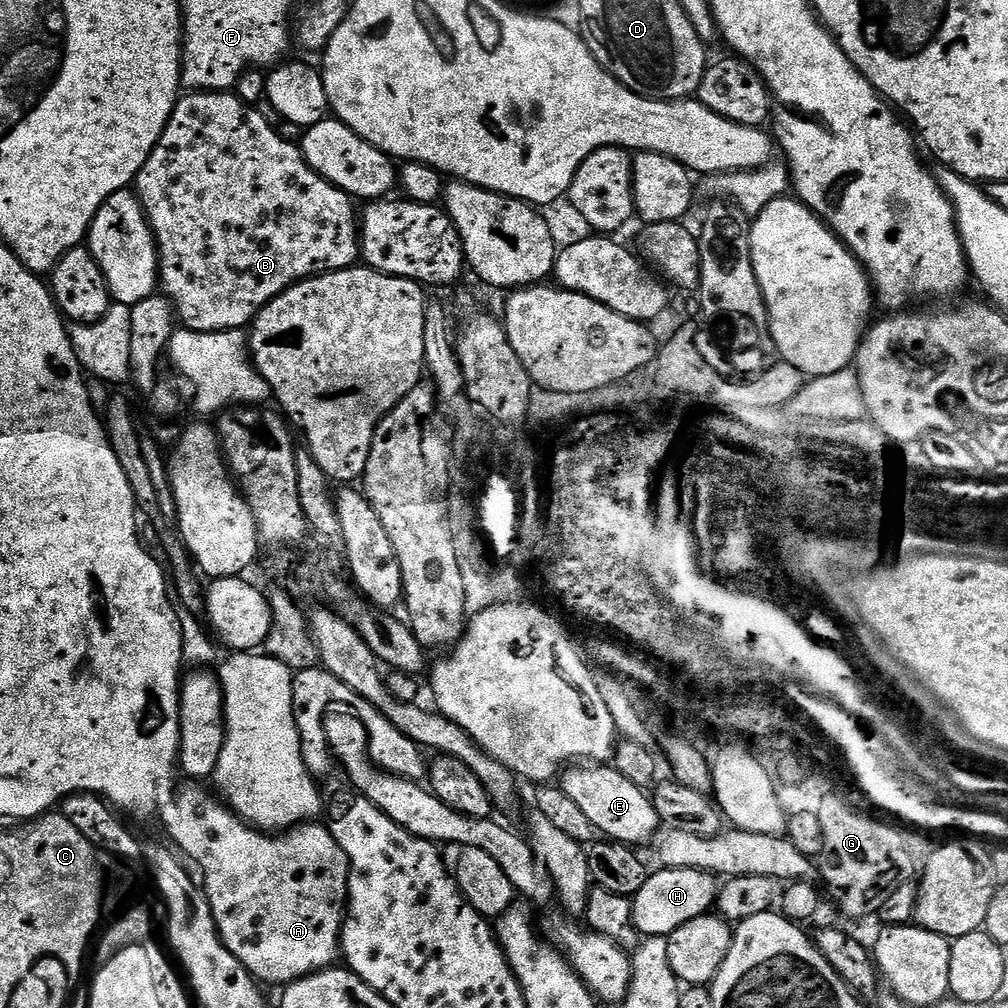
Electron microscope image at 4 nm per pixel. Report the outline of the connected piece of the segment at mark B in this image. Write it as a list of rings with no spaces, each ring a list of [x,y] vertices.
[[[235,91],[193,92],[181,95],[170,114],[170,122],[158,138],[150,158],[146,158],[144,169],[134,181],[134,191],[140,198],[140,205],[152,225],[156,236],[156,246],[160,254],[160,284],[163,295],[168,297],[175,307],[179,323],[192,332],[228,332],[231,328],[247,329],[261,310],[278,294],[282,294],[291,284],[306,280],[321,272],[337,272],[353,267],[361,259],[360,229],[358,212],[352,209],[353,197],[347,196],[341,188],[335,188],[329,180],[323,180],[304,160],[304,153],[288,140],[283,140],[268,125],[261,109],[240,101]]]

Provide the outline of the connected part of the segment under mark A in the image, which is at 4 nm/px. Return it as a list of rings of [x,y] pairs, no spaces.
[[[199,783],[188,785],[189,788],[177,794],[173,804],[163,805],[162,816],[164,812],[164,822],[172,835],[171,843],[189,861],[192,859],[204,875],[202,891],[208,897],[212,918],[226,950],[230,950],[230,954],[234,954],[234,958],[238,958],[238,962],[242,962],[242,966],[265,985],[287,986],[314,972],[333,967],[342,952],[340,933],[346,915],[350,869],[342,846],[334,842],[327,826],[307,822],[279,834],[269,834],[242,820],[212,792],[213,797],[206,789],[199,788]]]

